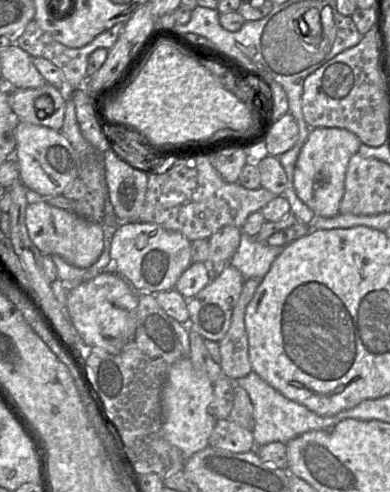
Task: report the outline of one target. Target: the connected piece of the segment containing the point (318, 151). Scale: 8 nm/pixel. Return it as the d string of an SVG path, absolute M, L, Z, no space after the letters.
M311 128L296 162L294 189L298 198L315 215L329 218L339 214L348 163L361 144L357 135L346 129Z

